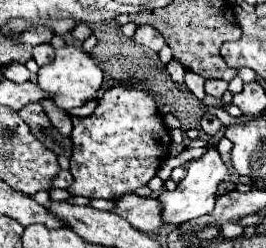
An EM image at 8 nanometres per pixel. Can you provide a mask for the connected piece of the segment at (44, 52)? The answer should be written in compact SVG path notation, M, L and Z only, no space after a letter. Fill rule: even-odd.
M39 44L35 50L33 50L33 60L39 64L39 66L45 66L53 60L53 54L55 54L55 48L51 44Z

